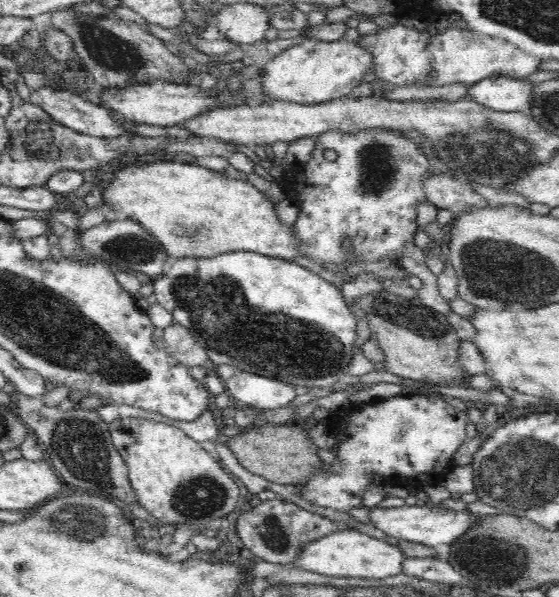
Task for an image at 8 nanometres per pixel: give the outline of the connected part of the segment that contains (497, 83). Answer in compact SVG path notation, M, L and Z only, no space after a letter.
M496 77L473 84L468 88L466 96L492 112L528 114L531 108L530 94L530 83L522 79Z

